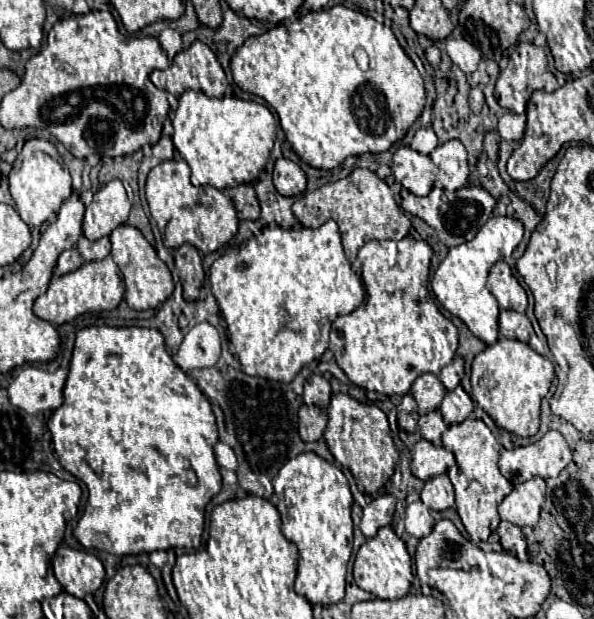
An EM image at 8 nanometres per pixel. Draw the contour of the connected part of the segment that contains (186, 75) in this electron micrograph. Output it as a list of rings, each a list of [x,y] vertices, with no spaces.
[[[194,41],[188,49],[182,49],[174,57],[170,70],[153,71],[150,79],[157,88],[163,89],[176,97],[181,96],[187,89],[202,91],[208,97],[222,97],[224,91],[226,91],[226,87],[228,87],[228,79],[226,79],[226,73],[222,69],[220,61],[212,53],[212,49],[206,43],[202,43],[202,41]]]

